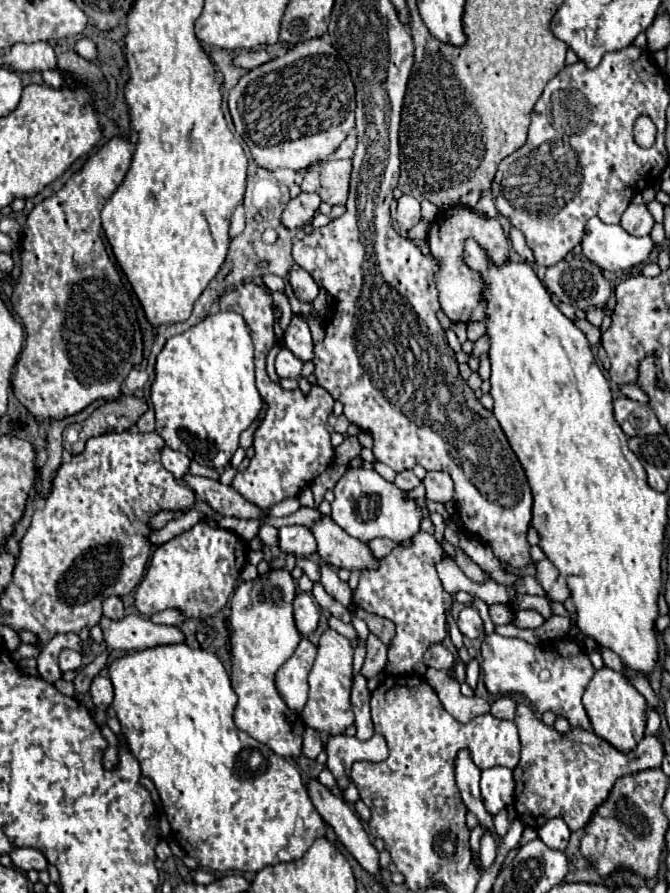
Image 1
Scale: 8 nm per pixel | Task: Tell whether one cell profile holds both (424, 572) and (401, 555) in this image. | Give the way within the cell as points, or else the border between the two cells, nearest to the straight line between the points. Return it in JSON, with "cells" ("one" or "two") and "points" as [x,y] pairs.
{"cells":"one","points":[[411,563]]}

